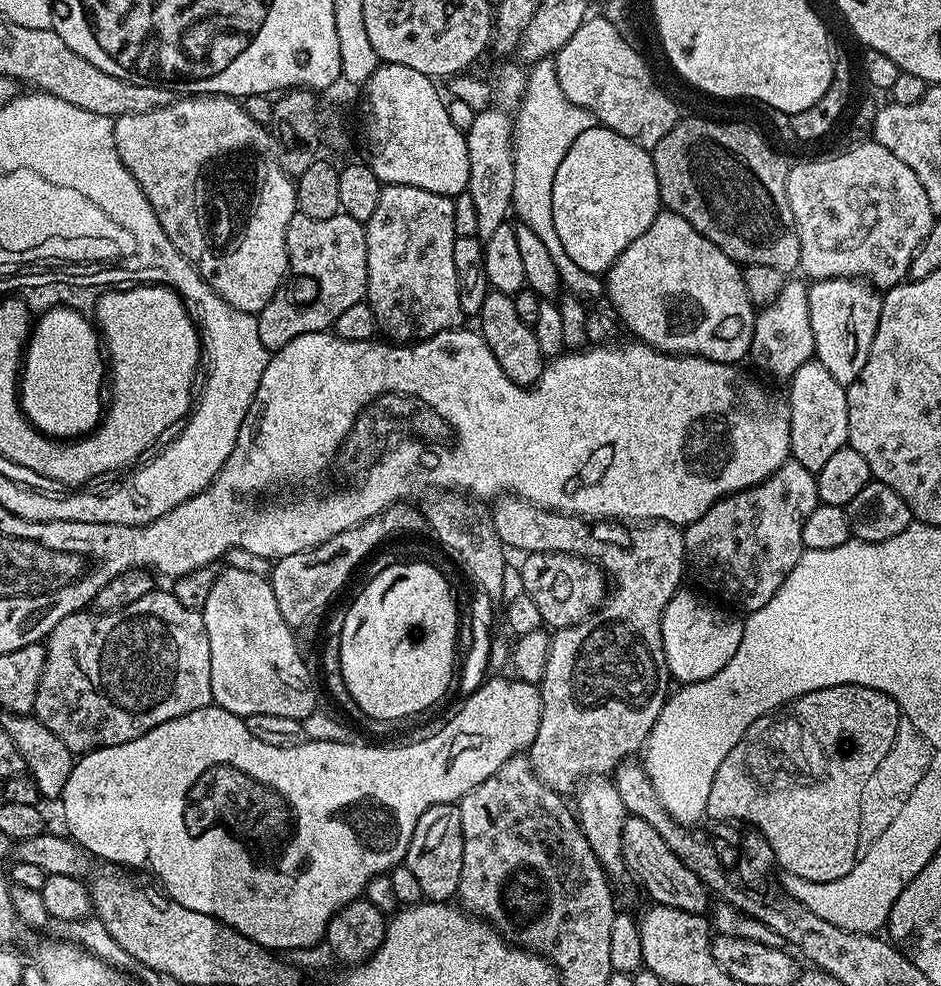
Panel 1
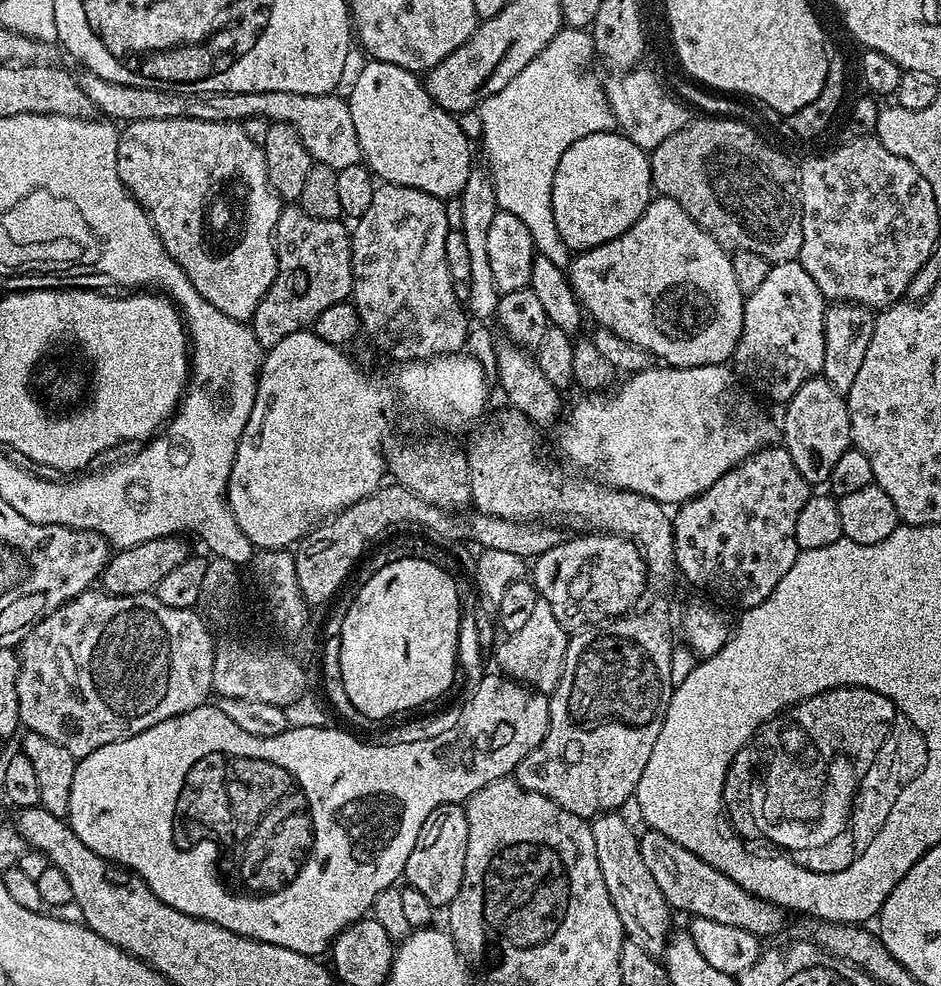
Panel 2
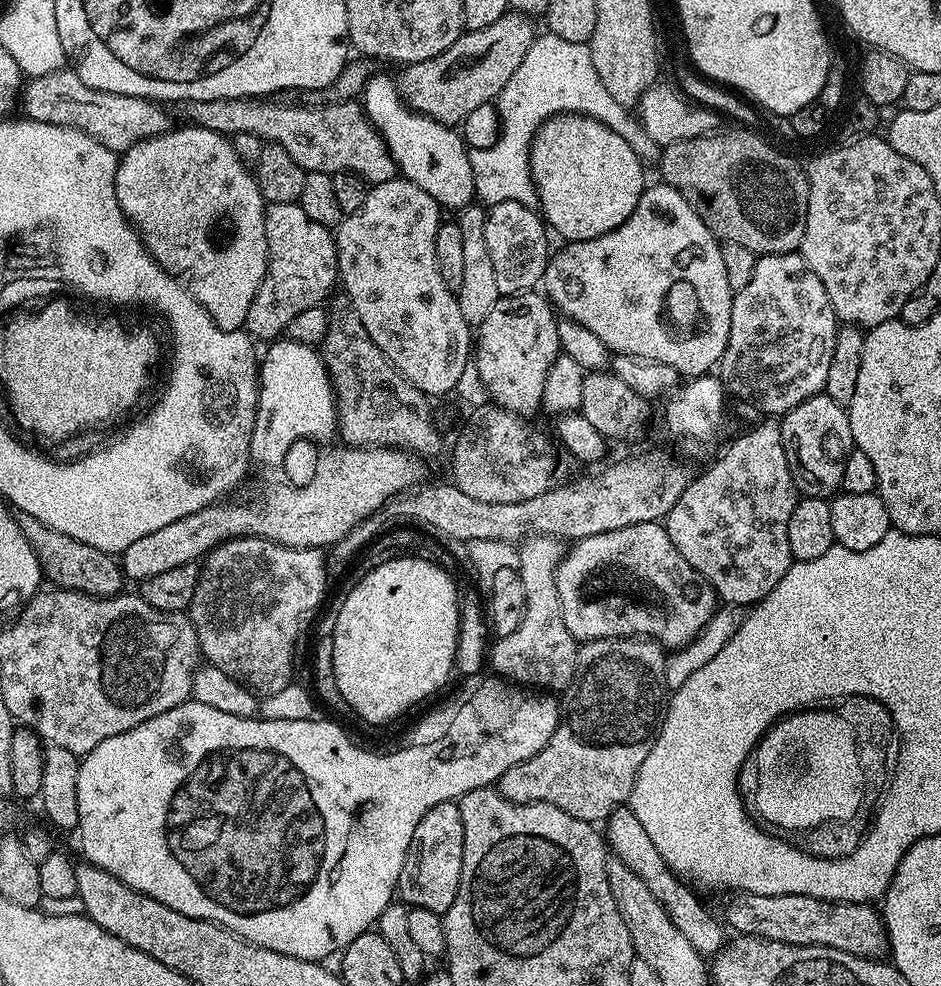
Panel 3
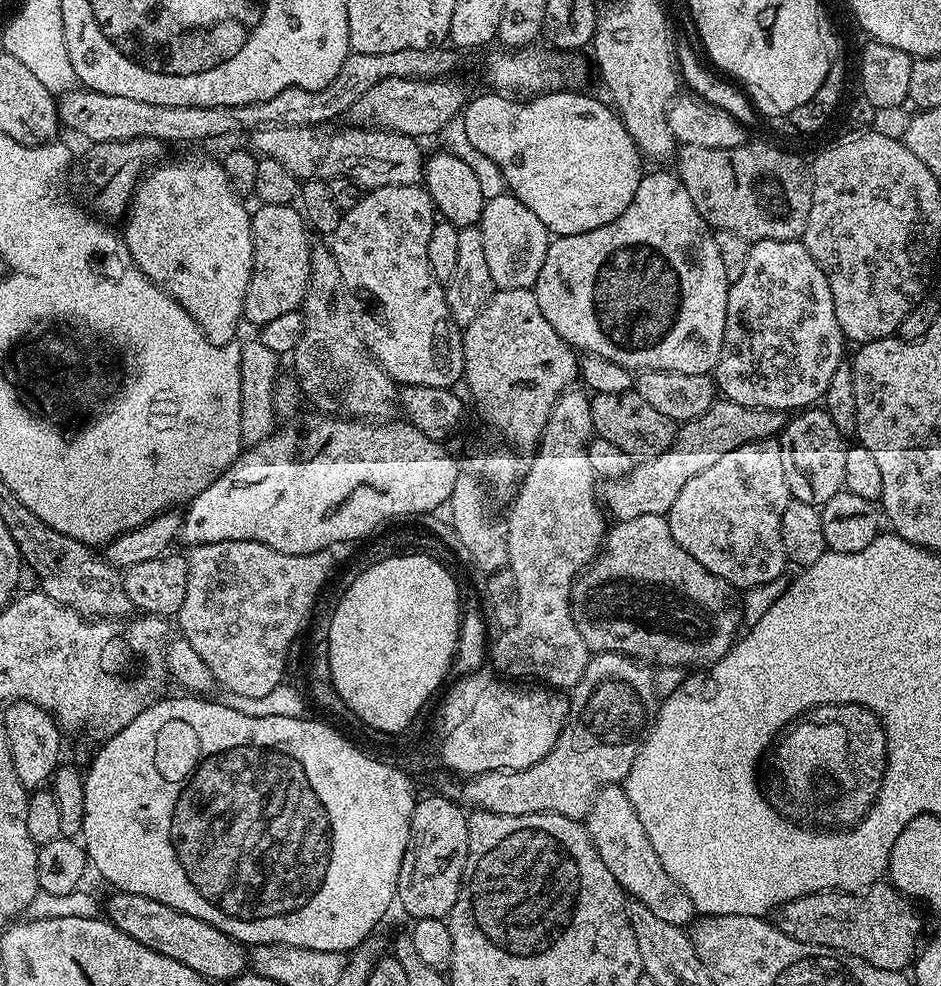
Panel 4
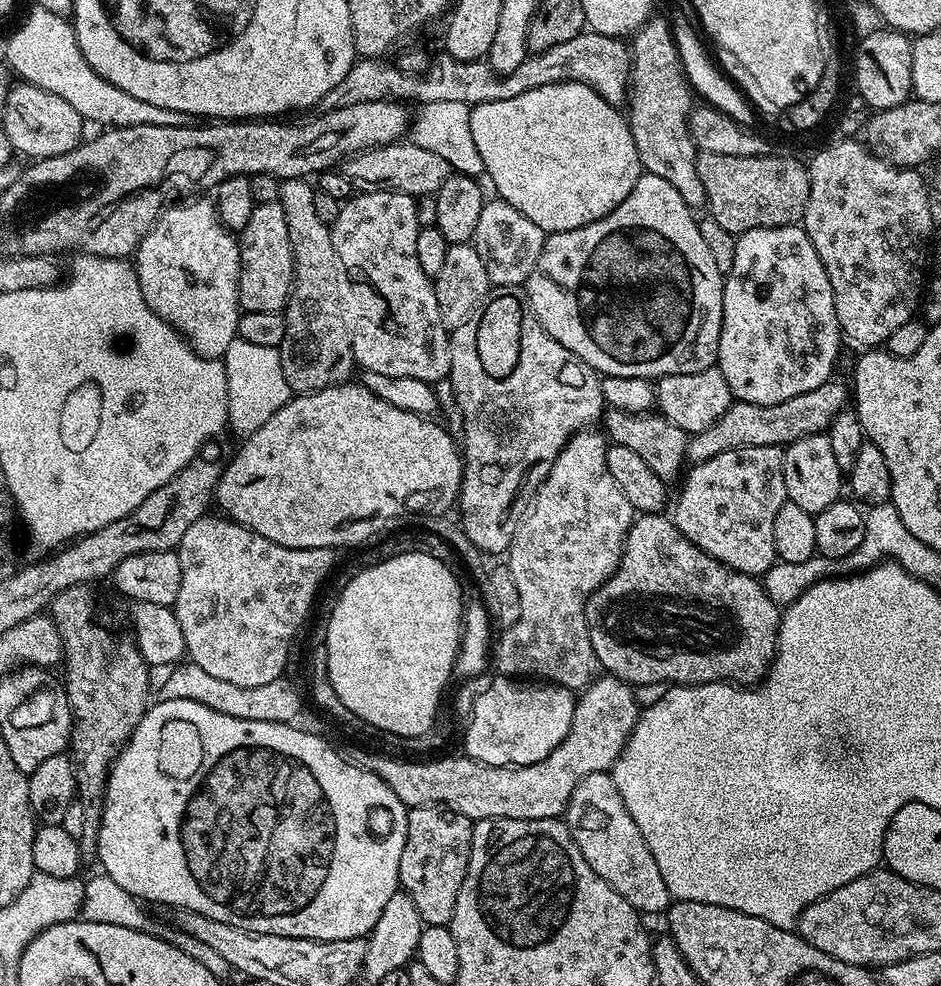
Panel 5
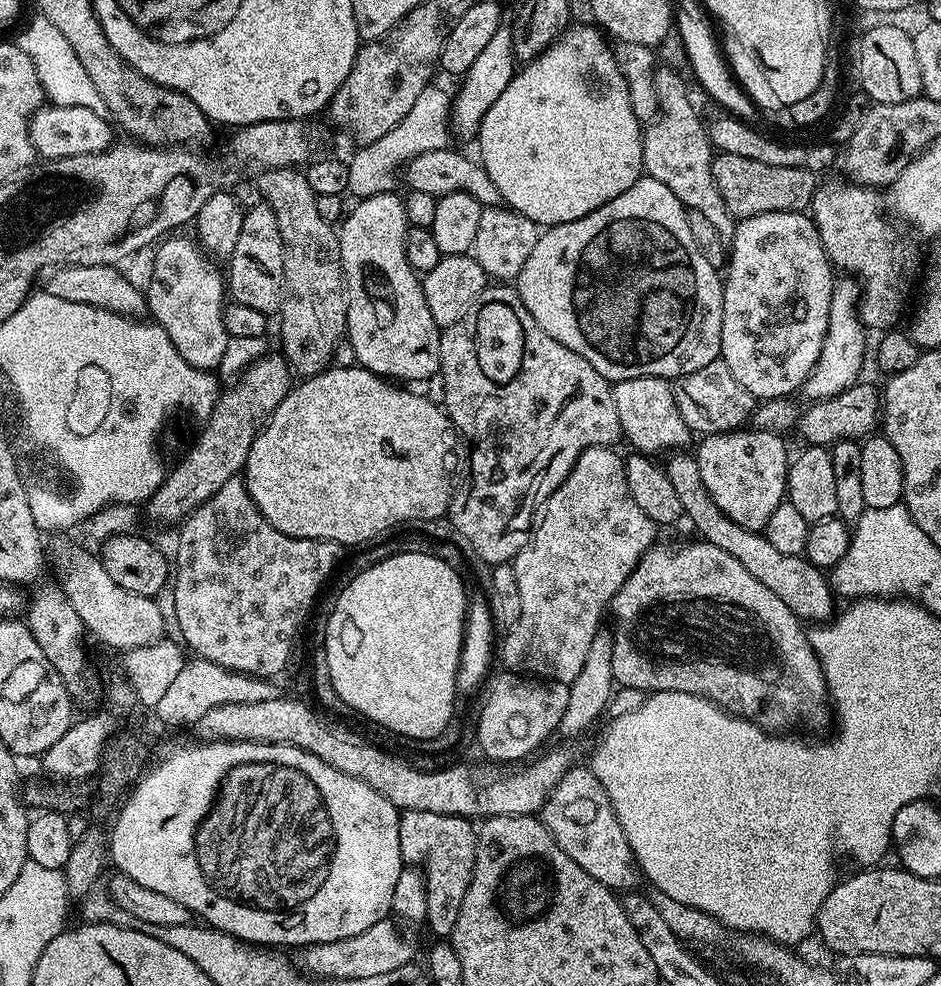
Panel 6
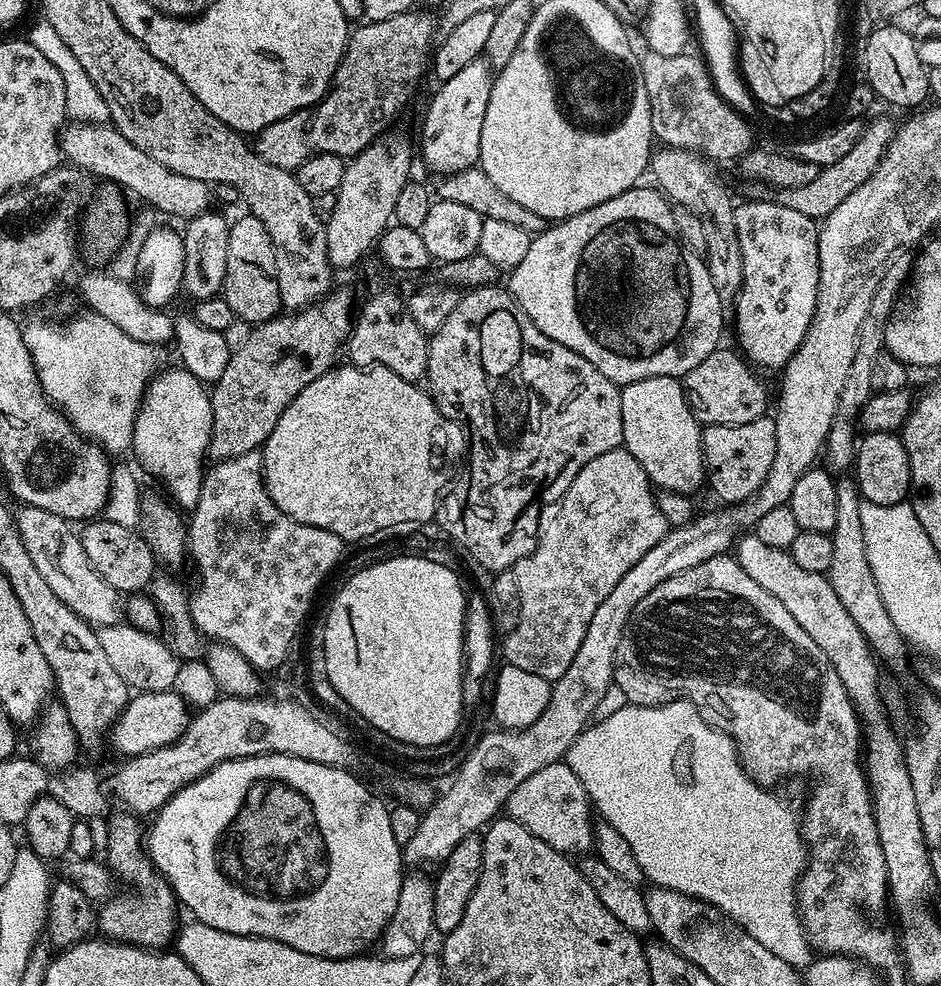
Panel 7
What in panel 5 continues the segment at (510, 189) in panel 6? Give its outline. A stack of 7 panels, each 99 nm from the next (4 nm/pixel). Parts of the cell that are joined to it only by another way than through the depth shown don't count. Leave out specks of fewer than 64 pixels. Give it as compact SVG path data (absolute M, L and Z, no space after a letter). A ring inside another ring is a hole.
M573 80L526 90L526 94L518 94L518 98L506 98L498 102L475 105L470 114L470 134L474 138L474 146L478 146L478 154L482 154L482 166L487 179L492 179L492 184L496 187L495 195L510 206L514 206L514 210L526 214L526 218L530 218L530 222L534 222L534 226L538 226L545 234L578 230L578 226L586 226L598 218L610 214L610 210L617 208L628 197L630 190L634 190L634 186L642 174L638 150L634 146L634 138L628 129L625 113L617 105L601 98L589 84L579 84Z

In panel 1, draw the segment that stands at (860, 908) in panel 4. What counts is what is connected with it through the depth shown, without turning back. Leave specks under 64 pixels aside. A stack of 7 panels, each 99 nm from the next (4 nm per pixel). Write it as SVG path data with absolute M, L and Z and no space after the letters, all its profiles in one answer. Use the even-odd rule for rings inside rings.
M629 815L622 826L622 854L625 869L640 879L640 884L648 891L652 904L674 906L678 910L701 914L709 911L709 889L705 887L697 873L683 865L682 859L670 850L662 836L650 826L649 822L638 816Z

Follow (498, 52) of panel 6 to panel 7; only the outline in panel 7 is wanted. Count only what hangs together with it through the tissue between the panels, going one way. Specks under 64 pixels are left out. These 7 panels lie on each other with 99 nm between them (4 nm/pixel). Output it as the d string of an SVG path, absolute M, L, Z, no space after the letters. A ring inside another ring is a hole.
M481 58L454 78L443 81L432 96L424 116L424 130L418 136L418 156L430 171L449 176L467 168L475 168L480 162L482 150L482 122L486 122L486 106L490 102L490 90L494 79L493 69Z

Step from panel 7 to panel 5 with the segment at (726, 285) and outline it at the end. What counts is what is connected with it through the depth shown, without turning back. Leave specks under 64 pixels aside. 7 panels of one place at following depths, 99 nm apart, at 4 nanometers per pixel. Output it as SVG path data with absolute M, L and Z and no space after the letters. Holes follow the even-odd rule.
M659 14L653 15L631 37L630 51L632 79L626 119L638 150L640 167L658 178L666 178L666 182L682 194L682 202L686 202L689 208L703 209L706 190L702 186L702 178L698 176L698 149L688 129L688 115L694 107L694 91L683 70L669 21Z

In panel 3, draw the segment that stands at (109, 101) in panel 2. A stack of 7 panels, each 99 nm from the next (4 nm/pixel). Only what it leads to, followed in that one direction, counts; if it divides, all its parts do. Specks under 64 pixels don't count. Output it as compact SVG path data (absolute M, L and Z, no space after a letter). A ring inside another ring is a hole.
M245 98L242 100L186 100L179 105L180 112L189 125L206 130L214 130L218 134L233 137L236 132L254 134L258 139L269 144L282 146L298 166L309 172L357 172L369 185L381 184L387 180L395 180L398 169L386 142L379 130L368 121L368 112L359 108L356 100L338 100L323 106L305 106L297 104L271 104L268 98Z

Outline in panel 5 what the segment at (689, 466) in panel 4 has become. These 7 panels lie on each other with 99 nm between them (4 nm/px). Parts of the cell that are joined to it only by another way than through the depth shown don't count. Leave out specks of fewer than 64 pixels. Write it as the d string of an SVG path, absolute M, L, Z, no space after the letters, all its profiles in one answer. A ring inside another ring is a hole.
M829 382L815 390L806 390L806 394L794 394L794 398L786 398L786 402L777 404L751 404L745 400L732 403L726 414L714 422L714 426L695 433L689 439L687 459L692 464L701 464L726 450L750 446L787 446L810 434L827 433L834 418L838 418L838 414L850 404L849 385L847 388L844 384L836 383Z

